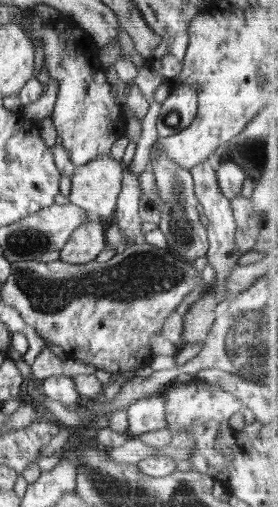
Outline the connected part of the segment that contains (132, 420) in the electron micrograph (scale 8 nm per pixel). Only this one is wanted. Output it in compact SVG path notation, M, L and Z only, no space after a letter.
M161 394L136 400L126 407L126 412L129 437L140 437L140 434L166 427L164 397Z

